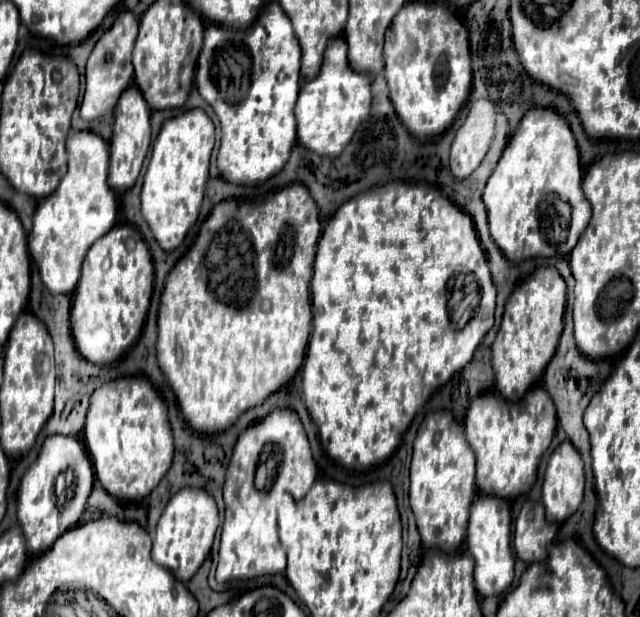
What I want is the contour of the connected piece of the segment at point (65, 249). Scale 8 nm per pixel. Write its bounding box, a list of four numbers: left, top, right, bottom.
[28,132,118,294]

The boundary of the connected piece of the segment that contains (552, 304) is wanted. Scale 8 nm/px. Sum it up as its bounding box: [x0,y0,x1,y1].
[492,266,566,402]

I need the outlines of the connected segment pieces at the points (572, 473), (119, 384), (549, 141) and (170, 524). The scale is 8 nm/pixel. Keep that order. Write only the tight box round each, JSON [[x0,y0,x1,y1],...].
[[542,442,584,522],[84,376,174,502],[484,108,590,264],[152,488,218,584]]

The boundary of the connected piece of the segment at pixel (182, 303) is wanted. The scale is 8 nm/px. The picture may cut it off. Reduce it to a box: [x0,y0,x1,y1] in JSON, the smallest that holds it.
[157,184,320,434]

